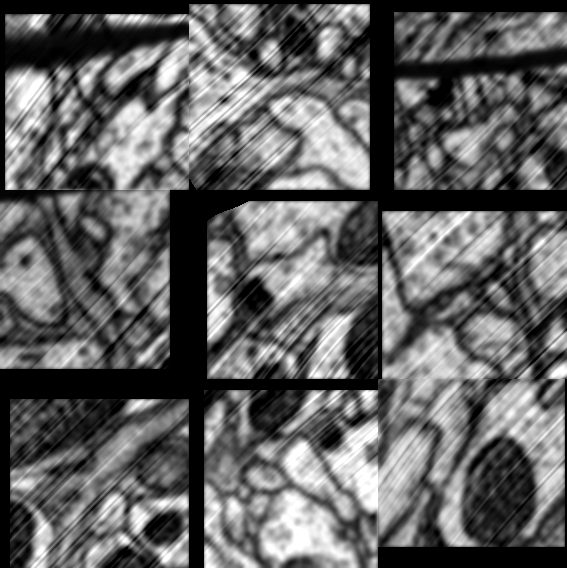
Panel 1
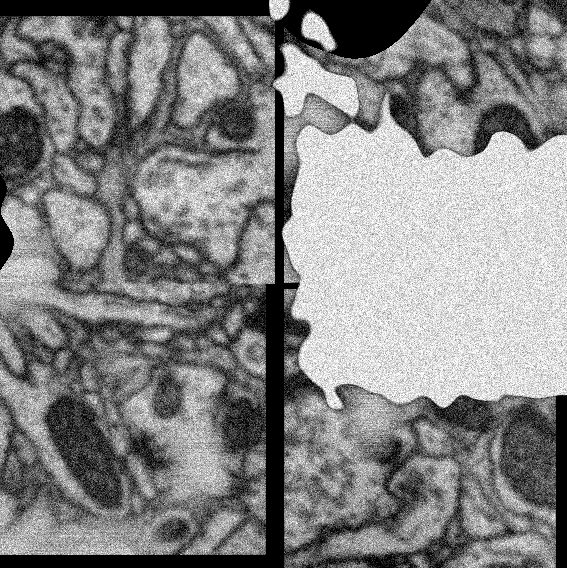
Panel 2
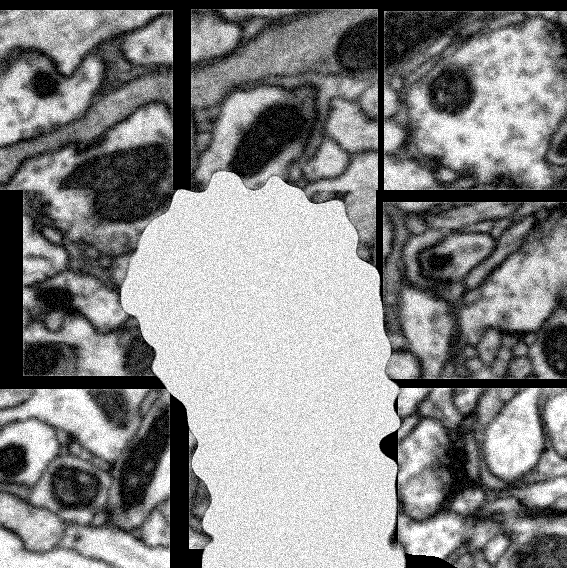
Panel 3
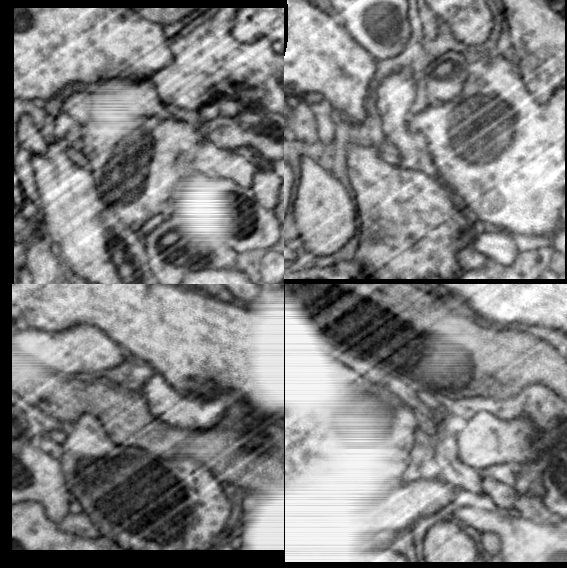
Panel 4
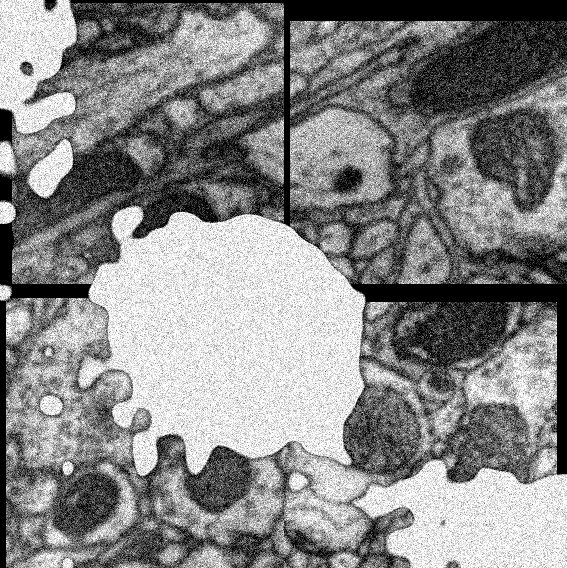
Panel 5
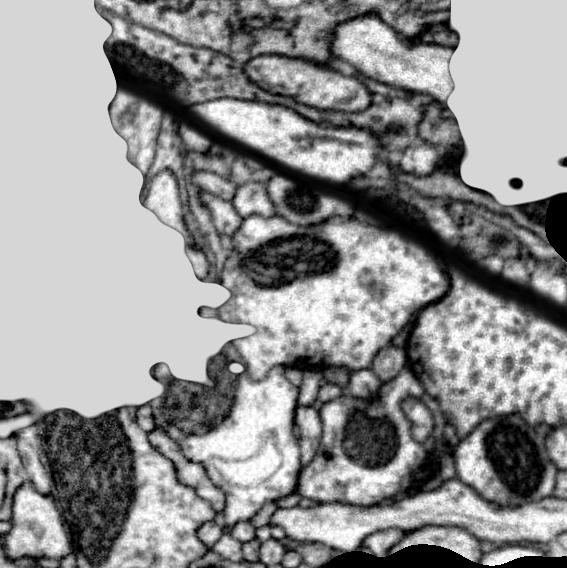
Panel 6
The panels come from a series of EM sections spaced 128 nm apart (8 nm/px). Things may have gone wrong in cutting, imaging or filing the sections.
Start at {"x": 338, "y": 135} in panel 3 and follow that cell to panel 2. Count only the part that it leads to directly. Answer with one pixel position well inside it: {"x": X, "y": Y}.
{"x": 430, "y": 487}

